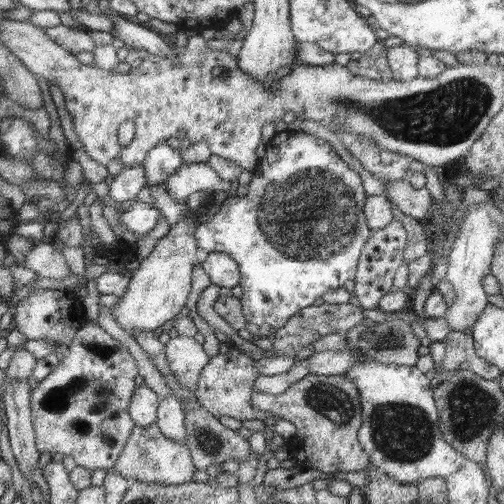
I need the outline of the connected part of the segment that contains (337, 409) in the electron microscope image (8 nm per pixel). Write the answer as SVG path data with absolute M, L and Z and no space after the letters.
M308 373L279 395L255 390L253 407L264 415L274 415L274 419L284 419L296 427L295 436L305 449L292 450L292 456L302 464L302 468L320 471L326 477L352 477L369 468L369 453L361 445L359 437L364 423L360 393L348 376Z

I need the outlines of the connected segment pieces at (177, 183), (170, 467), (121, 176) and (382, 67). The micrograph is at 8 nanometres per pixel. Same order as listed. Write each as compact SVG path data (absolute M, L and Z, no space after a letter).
M208 162L186 163L169 176L164 185L170 196L178 202L185 202L191 194L200 189L208 189L211 194L227 195L232 188L232 181L220 178Z
M156 424L146 428L136 426L120 458L110 469L111 472L117 472L131 481L163 485L190 482L194 470L196 468L193 465L186 439L183 442L174 442L166 437Z
M128 166L114 177L107 195L114 202L126 202L135 199L144 186L147 186L144 167Z
M379 40L374 47L369 48L365 53L361 53L357 60L350 59L345 67L356 76L364 76L364 79L393 80L393 74L387 59L387 50L384 41Z

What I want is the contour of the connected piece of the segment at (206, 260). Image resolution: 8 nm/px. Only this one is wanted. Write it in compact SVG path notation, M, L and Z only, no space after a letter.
M211 252L203 256L201 263L211 284L233 289L241 283L240 265L232 256L223 252Z

